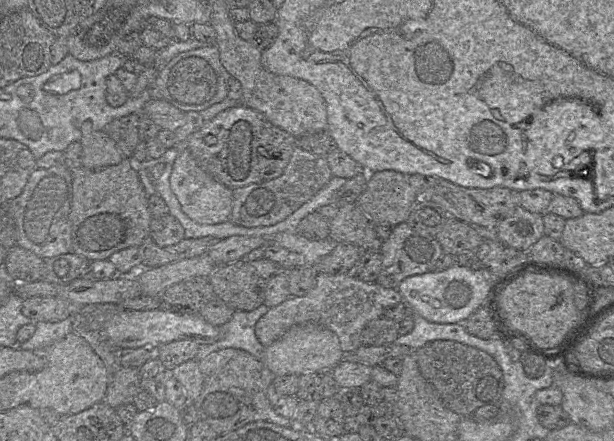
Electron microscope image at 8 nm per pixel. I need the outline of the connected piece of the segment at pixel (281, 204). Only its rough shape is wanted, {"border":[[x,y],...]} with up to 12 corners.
{"border":[[296,146],[277,178],[233,190],[229,221],[284,220],[333,177],[325,156]]}

